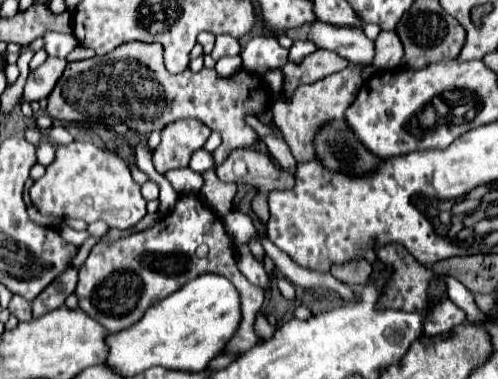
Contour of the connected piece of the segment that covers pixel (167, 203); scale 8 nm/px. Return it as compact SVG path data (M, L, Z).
M156 173L156 177L152 177L152 181L160 187L160 215L166 215L166 213L170 213L170 209L174 209L179 194L174 191L174 187L170 185L170 181L164 175L160 175L160 173Z

